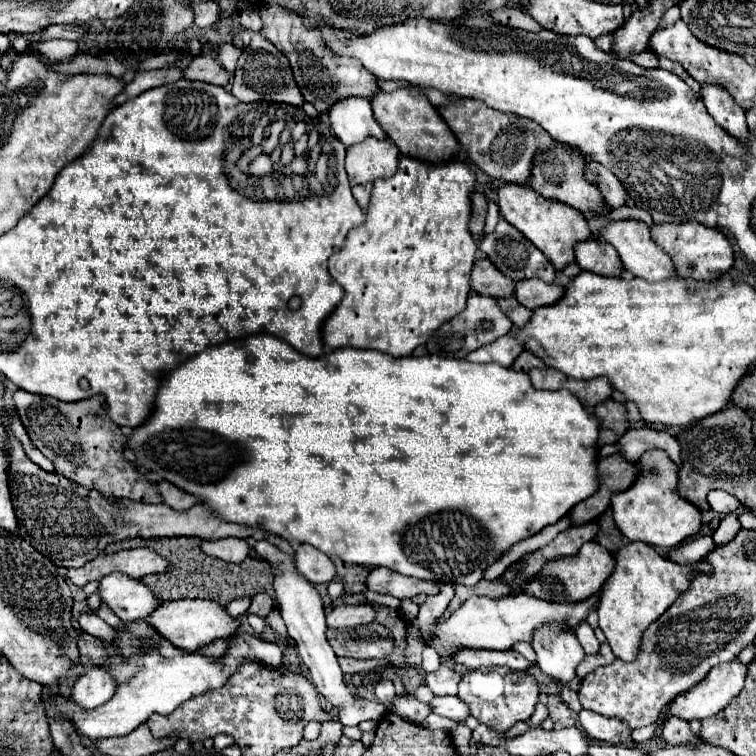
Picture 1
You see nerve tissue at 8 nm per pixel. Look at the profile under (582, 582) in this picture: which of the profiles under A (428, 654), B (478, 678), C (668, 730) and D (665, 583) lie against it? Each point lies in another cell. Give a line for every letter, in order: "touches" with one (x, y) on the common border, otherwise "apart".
A: apart
B: apart
C: apart
D: touches (609, 574)

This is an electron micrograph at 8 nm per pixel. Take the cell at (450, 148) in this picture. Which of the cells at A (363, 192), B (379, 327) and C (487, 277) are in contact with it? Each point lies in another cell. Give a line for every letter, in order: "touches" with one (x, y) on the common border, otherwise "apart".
A: apart
B: touches (428, 160)
C: apart

